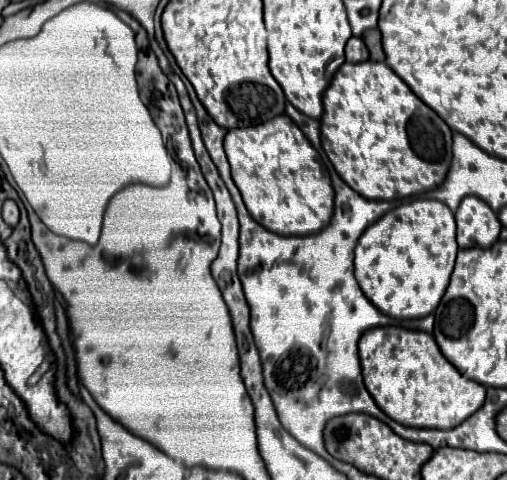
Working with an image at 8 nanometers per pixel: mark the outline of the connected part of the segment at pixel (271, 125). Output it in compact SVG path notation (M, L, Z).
M281 114L251 128L235 128L225 136L231 176L255 222L283 236L307 236L323 230L333 214L333 188L325 166L305 134Z

